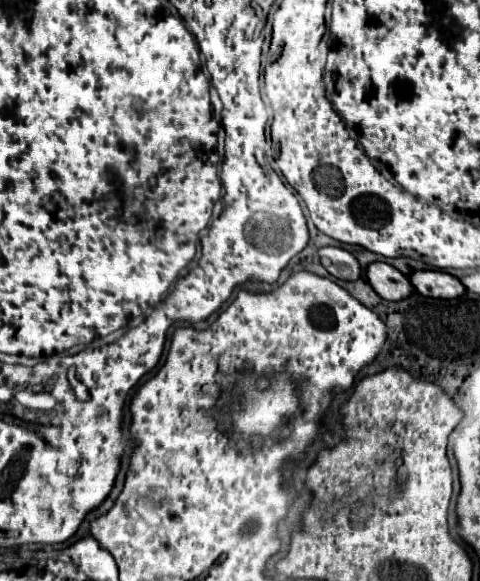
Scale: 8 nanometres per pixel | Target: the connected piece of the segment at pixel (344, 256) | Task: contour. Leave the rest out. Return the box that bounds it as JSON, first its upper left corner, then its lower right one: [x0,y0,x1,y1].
[318,246,362,280]

